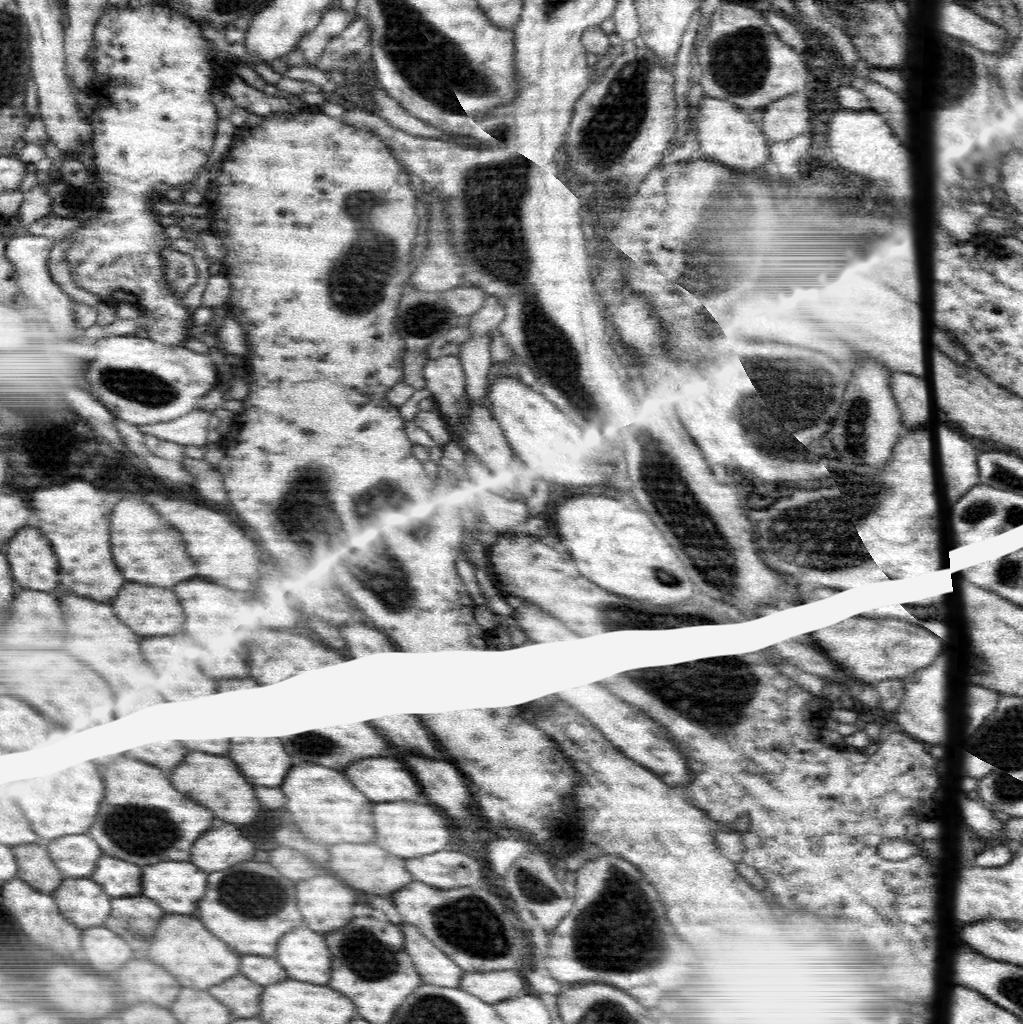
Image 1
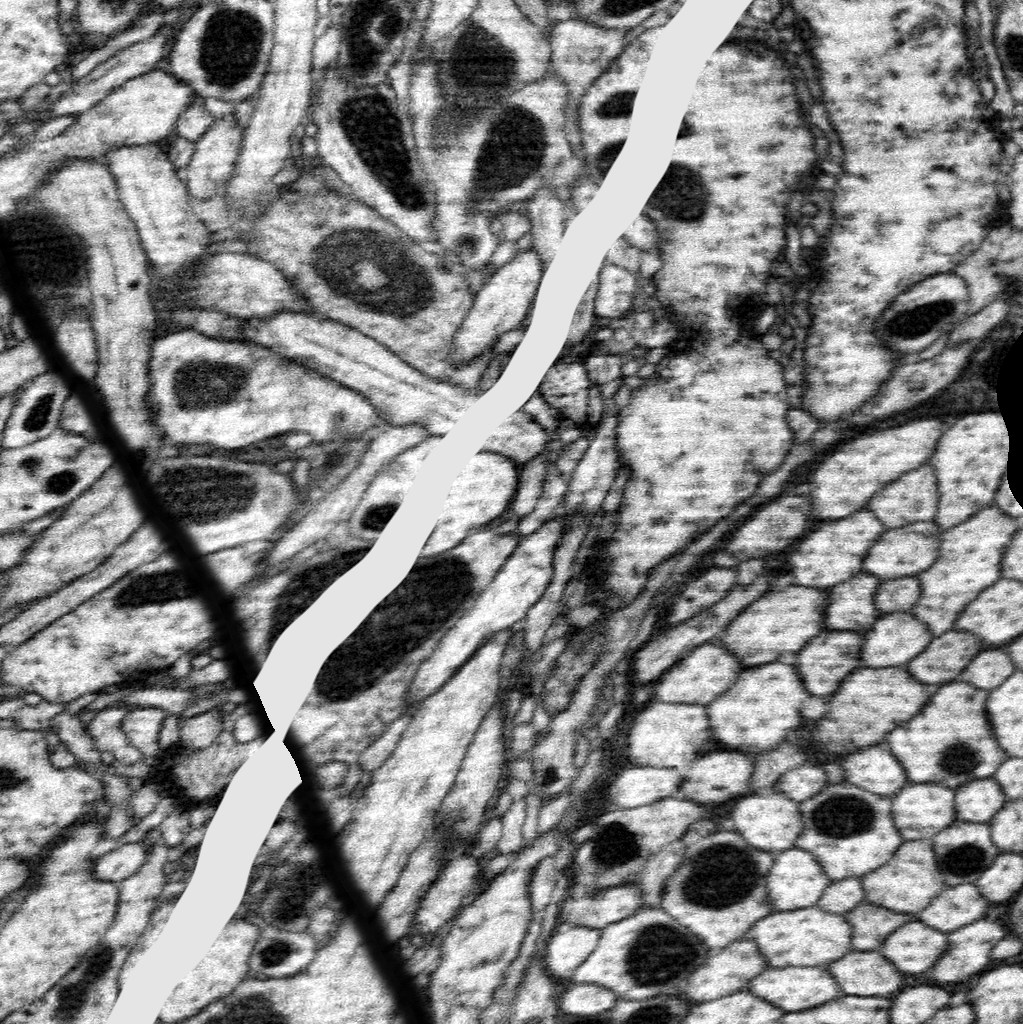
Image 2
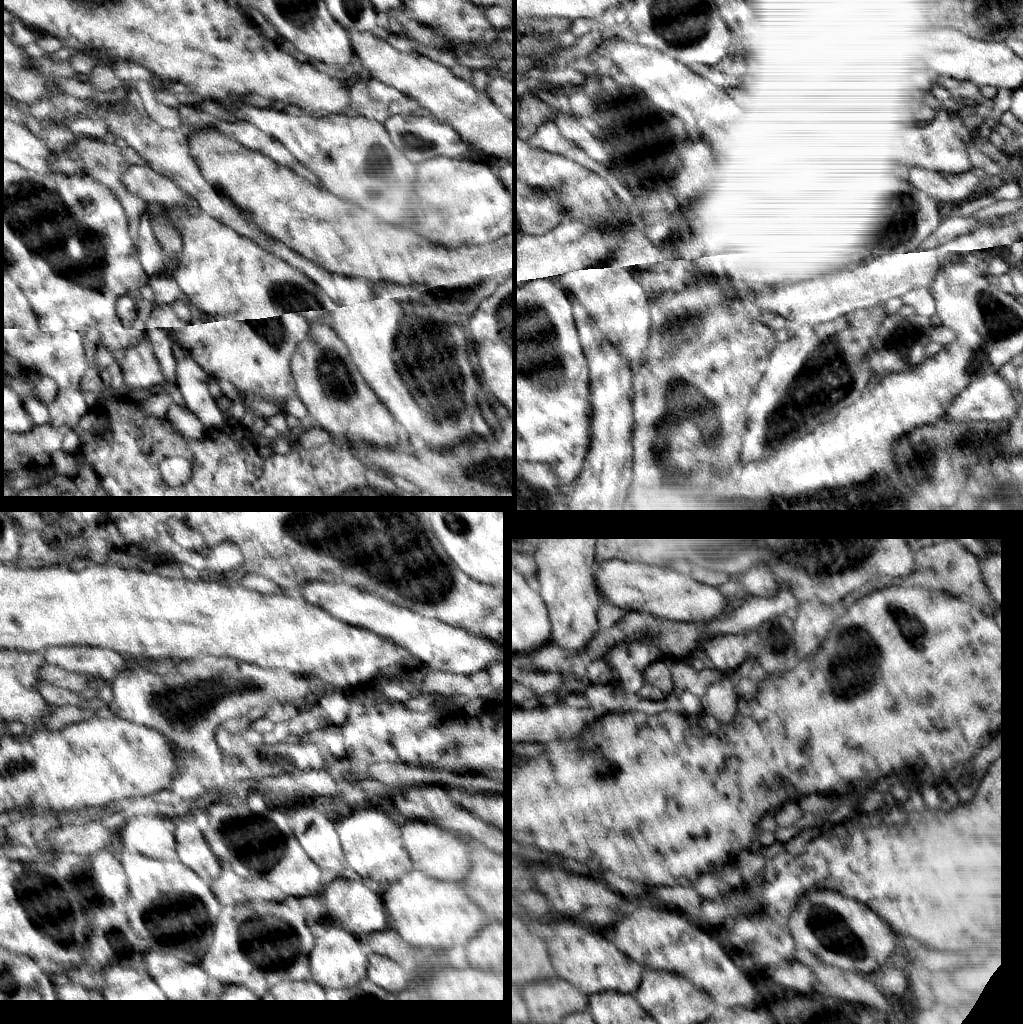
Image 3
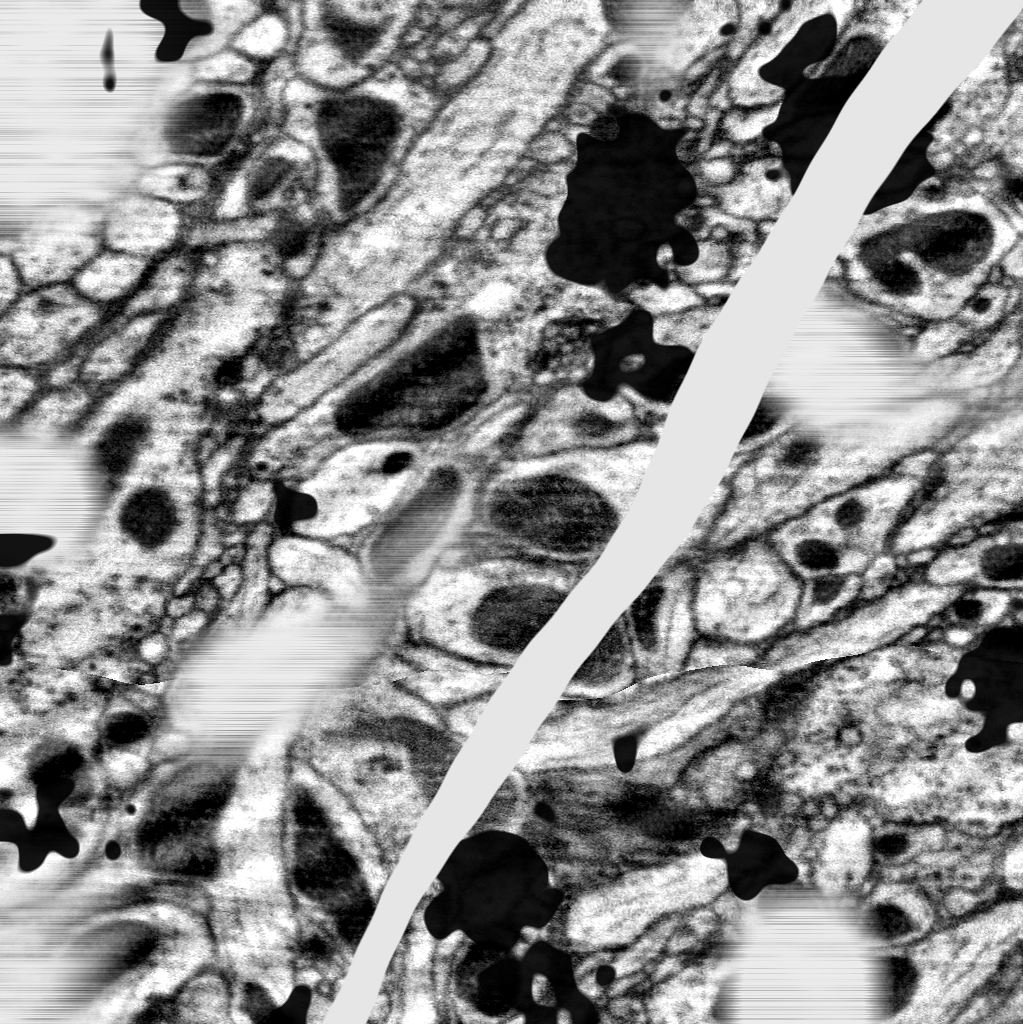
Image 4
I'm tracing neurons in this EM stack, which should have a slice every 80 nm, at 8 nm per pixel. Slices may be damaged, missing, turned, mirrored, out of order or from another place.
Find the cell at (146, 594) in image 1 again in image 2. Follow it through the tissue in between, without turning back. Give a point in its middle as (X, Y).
(902, 552)

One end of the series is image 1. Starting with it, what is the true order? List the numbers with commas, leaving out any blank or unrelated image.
1, 4, 3, 2

